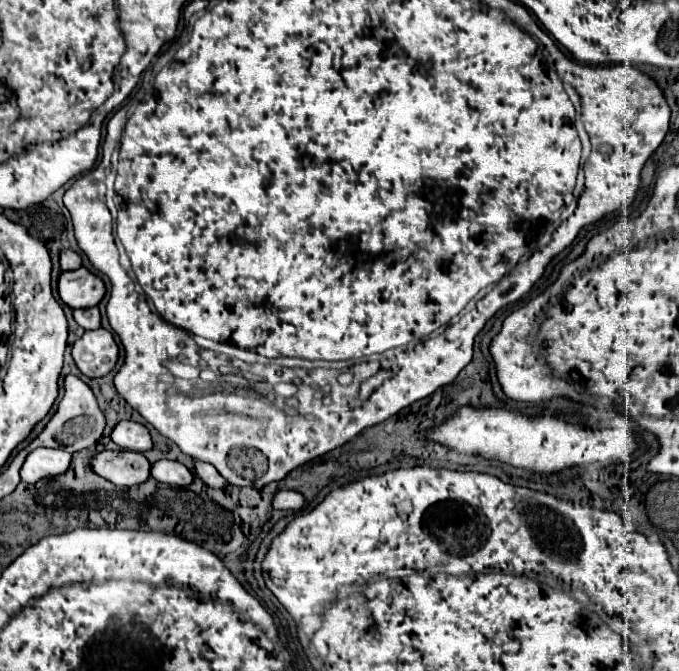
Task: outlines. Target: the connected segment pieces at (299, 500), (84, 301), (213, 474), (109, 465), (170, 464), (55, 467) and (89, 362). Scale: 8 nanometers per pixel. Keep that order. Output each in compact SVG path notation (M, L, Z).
M282 489L274 495L274 501L272 501L272 507L274 509L292 509L292 511L300 511L304 507L304 495L298 493L298 491L288 491L288 489Z
M86 267L64 271L58 281L58 291L62 301L72 309L86 309L98 305L106 293L104 281L90 273Z
M198 461L196 463L196 475L212 489L224 489L224 487L230 485L226 479L222 479L222 475L210 463L200 463Z
M102 451L94 455L92 469L120 487L140 485L150 477L148 459L134 451Z
M168 459L156 461L152 465L152 477L160 483L178 485L178 487L186 487L186 485L194 483L194 475L186 465L178 463L178 461L168 461Z
M36 449L32 451L24 465L22 465L22 481L24 483L36 483L44 477L54 477L62 475L70 467L72 455L62 451L62 449Z
M86 331L72 347L72 357L86 377L108 375L118 361L118 345L110 331Z

